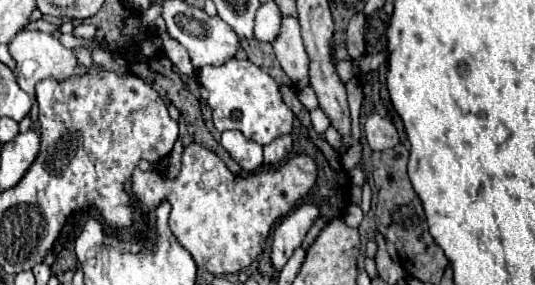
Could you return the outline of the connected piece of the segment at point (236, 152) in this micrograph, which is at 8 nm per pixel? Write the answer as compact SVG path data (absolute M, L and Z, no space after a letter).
M224 131L220 145L244 171L256 171L262 167L262 147L248 141L240 131Z

